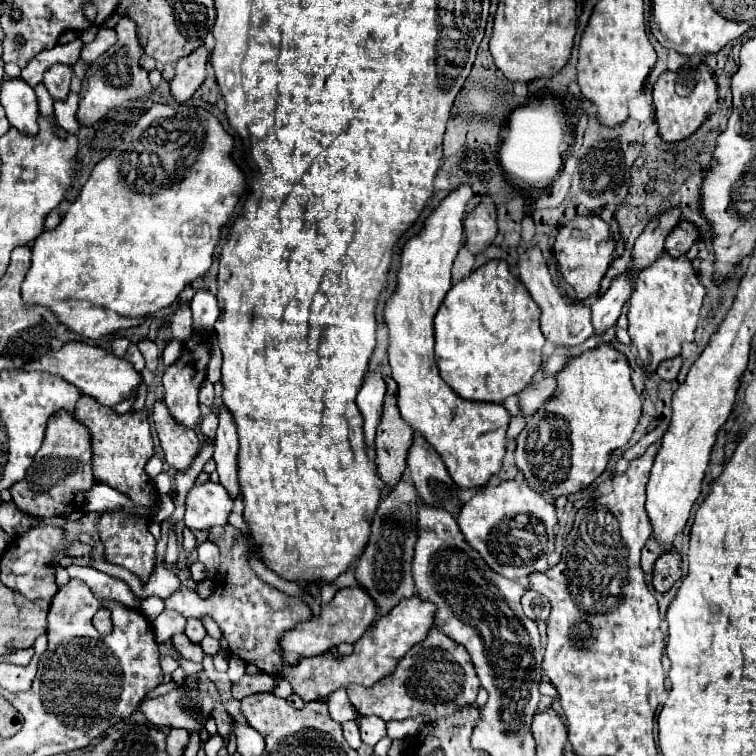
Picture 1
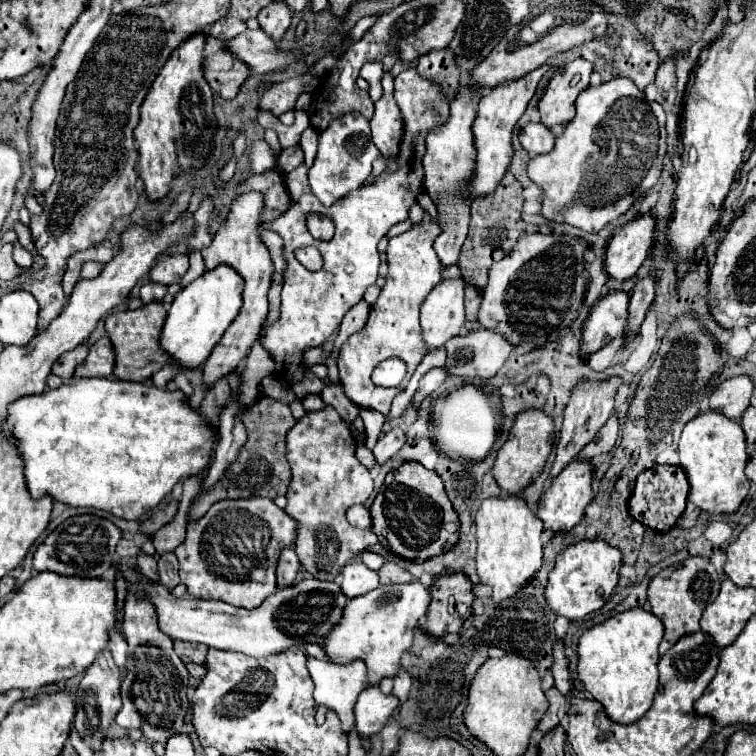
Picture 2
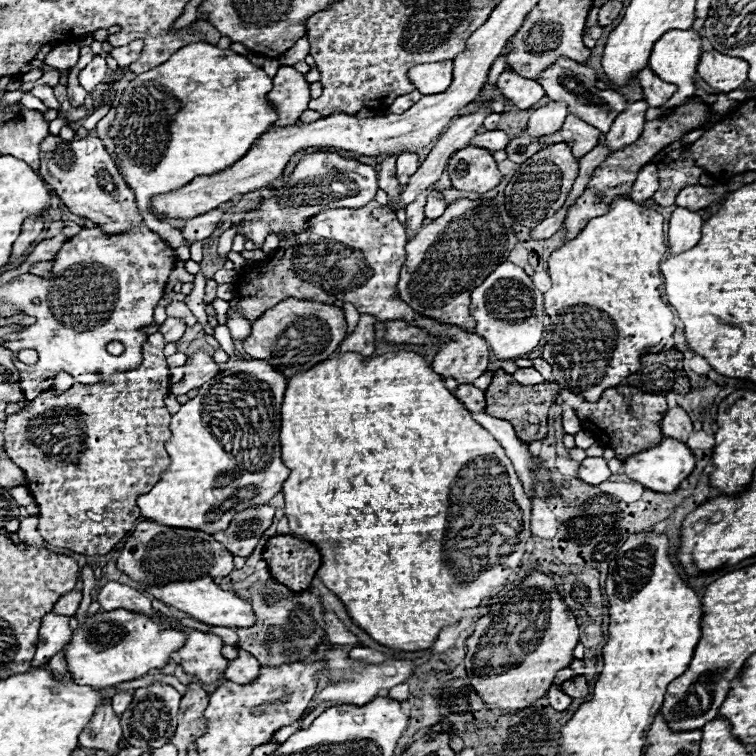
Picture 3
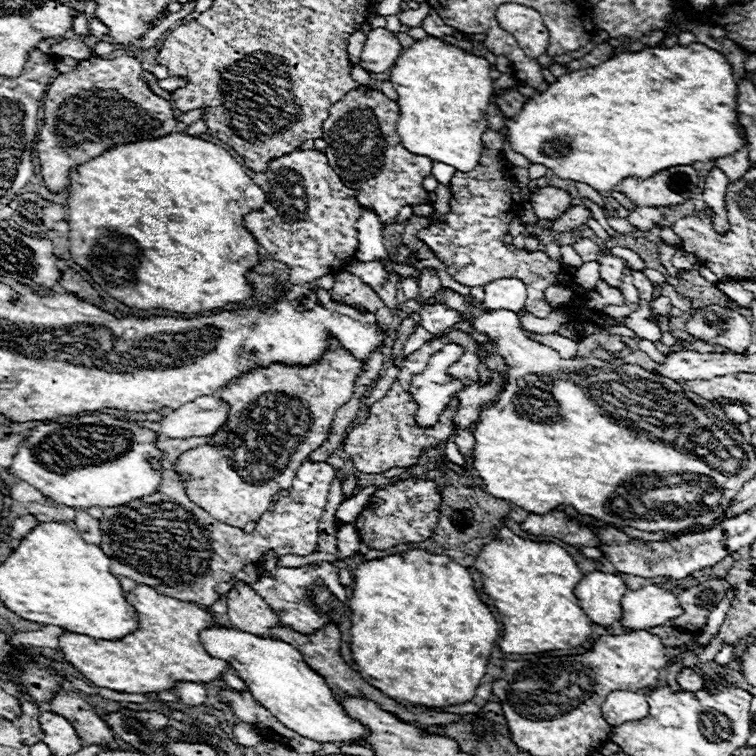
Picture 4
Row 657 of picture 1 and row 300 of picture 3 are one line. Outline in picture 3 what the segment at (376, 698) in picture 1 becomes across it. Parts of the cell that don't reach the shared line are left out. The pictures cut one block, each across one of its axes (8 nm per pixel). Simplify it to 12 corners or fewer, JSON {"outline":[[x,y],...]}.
{"outline":[[458,198],[406,244],[398,292],[474,330],[470,292],[516,246],[492,198]]}

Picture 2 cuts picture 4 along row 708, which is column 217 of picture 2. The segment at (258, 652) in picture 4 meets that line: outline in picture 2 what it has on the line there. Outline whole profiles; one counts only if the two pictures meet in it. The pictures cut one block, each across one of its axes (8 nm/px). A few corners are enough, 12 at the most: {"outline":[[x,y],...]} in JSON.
{"outline":[[232,268],[204,272],[176,294],[160,348],[180,368],[198,368],[240,312]]}

